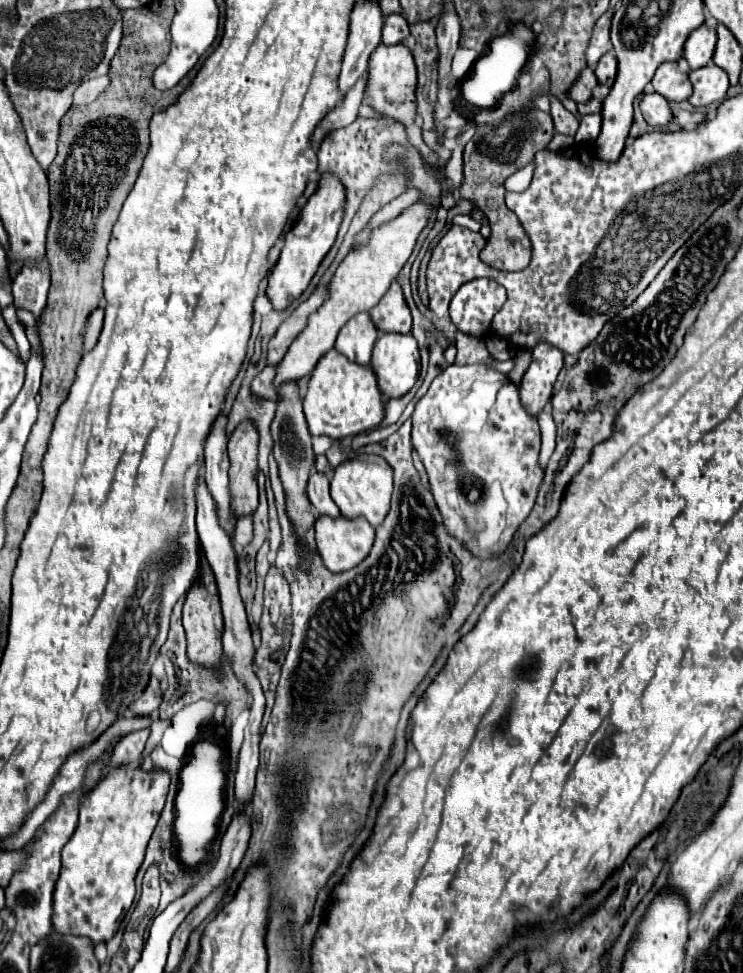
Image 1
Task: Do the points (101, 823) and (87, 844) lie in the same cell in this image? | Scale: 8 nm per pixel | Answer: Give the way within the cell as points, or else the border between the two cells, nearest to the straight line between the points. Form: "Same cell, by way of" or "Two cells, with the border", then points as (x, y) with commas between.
Same cell, by way of (91, 830)

